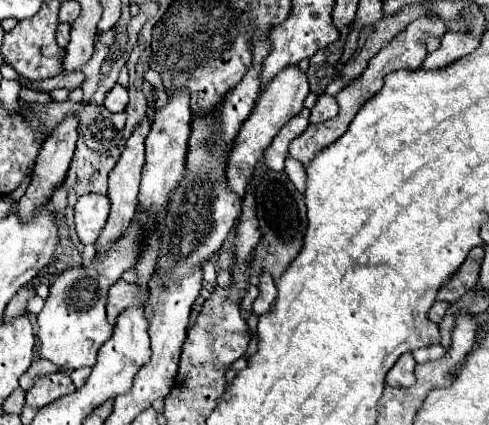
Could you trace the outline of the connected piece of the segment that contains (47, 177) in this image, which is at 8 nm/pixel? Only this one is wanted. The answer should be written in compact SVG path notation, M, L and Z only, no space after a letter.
M69 115L61 125L57 125L57 129L47 137L47 141L43 143L43 147L39 151L39 157L37 157L35 169L33 169L33 181L27 187L25 195L17 201L17 215L21 221L33 221L37 205L45 205L45 201L49 201L53 191L63 183L71 157L73 157L73 151L75 151L75 141L77 141L77 119L73 115Z

